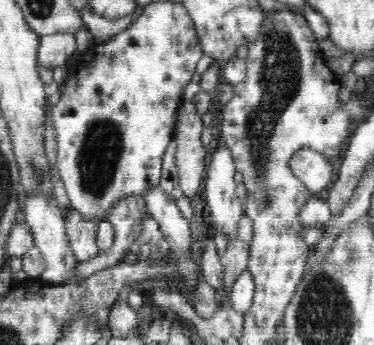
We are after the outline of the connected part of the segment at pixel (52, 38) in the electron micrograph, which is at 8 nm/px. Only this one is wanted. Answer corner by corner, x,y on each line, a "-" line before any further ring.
56,32
40,39
37,59
48,69
63,68
76,51
76,37
70,32

